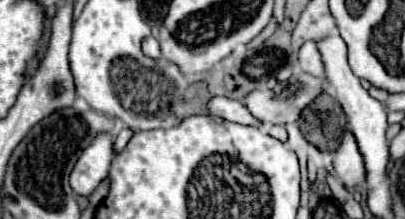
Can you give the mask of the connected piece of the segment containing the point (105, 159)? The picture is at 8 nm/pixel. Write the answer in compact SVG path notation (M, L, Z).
M97 133L97 137L83 149L69 179L77 195L91 195L107 177L115 155L113 141L115 139L111 133Z

